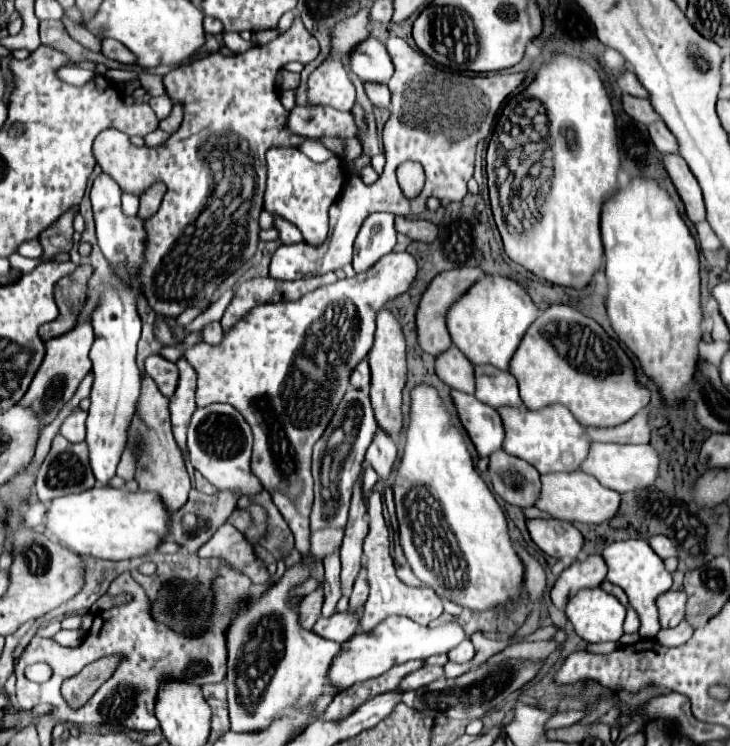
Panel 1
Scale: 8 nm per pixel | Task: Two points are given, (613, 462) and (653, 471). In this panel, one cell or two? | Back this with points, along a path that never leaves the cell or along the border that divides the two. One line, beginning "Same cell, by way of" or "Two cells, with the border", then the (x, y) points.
Same cell, by way of (633, 471)

